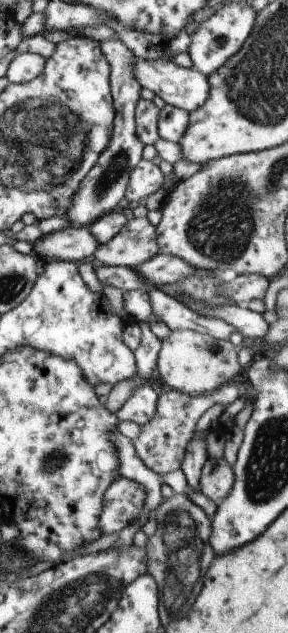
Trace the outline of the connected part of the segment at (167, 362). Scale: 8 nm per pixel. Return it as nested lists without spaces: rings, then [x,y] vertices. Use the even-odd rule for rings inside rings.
[[[171,330],[161,342],[157,367],[161,379],[171,389],[195,396],[213,393],[221,385],[233,381],[242,368],[238,348],[229,340],[191,330]]]

